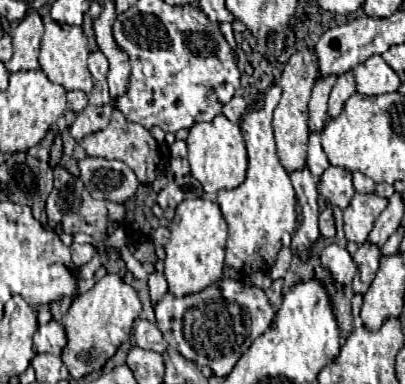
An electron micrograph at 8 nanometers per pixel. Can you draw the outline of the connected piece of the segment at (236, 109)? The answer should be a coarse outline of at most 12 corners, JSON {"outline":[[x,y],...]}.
{"outline":[[234,96],[224,106],[224,116],[238,124],[248,108],[242,96]]}

